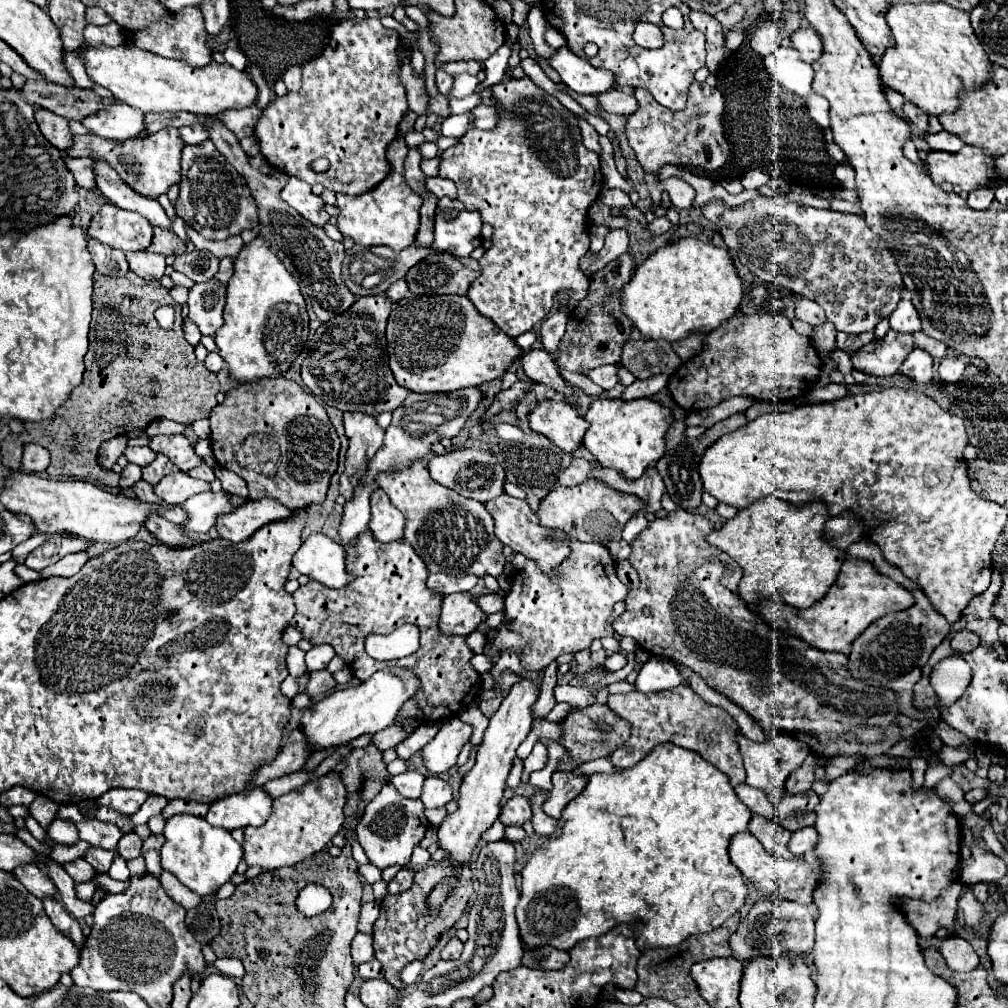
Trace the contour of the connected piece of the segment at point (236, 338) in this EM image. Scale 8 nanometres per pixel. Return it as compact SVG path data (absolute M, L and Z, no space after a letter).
M260 238L246 244L234 260L234 276L228 282L228 294L226 294L224 326L214 334L214 338L218 354L228 364L226 368L230 372L230 378L242 384L258 382L262 378L282 376L300 356L304 342L308 340L308 312L300 286L292 278L292 274L284 268L284 264L278 260L278 256L270 252L270 248Z

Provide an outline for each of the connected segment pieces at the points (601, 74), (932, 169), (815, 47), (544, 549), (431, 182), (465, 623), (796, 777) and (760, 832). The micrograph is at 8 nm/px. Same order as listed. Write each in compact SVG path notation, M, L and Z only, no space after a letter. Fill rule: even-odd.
M558 48L550 58L548 64L560 74L562 82L566 82L570 88L596 88L596 94L610 90L614 86L612 74L604 68L594 68L586 60L570 60L576 58L576 54L570 48Z
M964 146L956 154L946 150L930 150L926 154L926 168L934 184L942 186L948 182L966 192L976 186L988 186L994 180L994 156L984 154L974 146Z
M808 24L792 34L792 44L806 64L814 64L822 56L822 38Z
M500 494L500 496L496 496L496 498L492 498L492 500L486 502L486 510L494 518L494 534L496 534L496 538L504 546L510 546L514 552L520 552L526 558L532 558L532 560L540 562L540 568L546 574L550 574L568 556L568 544L562 542L562 540L558 540L562 536L562 532L560 530L544 530L538 524L538 516L530 510L530 506L528 506L526 500L518 500L514 496ZM548 534L552 534L554 538L550 540Z
M428 178L426 180L426 188L432 192L432 194L436 194L438 198L442 198L442 196L450 196L450 198L457 197L457 188L456 184L452 180L444 179L444 178Z
M448 594L442 600L440 614L440 632L442 634L460 634L466 636L480 622L486 620L486 614L474 604L470 594Z
M813 754L808 756L808 758L804 760L804 764L802 764L796 772L792 772L792 774L788 776L788 780L786 780L786 792L798 794L798 792L808 792L808 790L812 790L810 784L814 782L814 766L820 764L820 766L823 767L826 765L826 761L826 759L818 758Z
M752 816L750 834L756 836L770 854L780 856L780 858L784 858L784 860L796 858L796 856L788 850L790 832L784 830L780 824L776 824L776 822L772 822L772 820L764 818L764 816Z

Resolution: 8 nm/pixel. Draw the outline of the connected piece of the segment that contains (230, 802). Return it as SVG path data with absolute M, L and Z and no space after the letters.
M252 786L232 798L212 802L206 820L212 826L226 830L246 828L248 824L264 824L272 812L274 798L264 790L264 786Z

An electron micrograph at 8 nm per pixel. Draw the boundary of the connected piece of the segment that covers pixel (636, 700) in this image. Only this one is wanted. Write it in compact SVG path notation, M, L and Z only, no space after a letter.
M692 688L668 690L662 694L612 694L608 698L608 706L612 706L616 714L620 714L624 720L632 724L630 740L620 750L616 750L616 754L610 756L616 768L630 768L638 764L656 744L674 742L682 748L700 752L708 762L712 762L730 778L732 786L744 784L744 766L734 738L738 734L736 722L722 708L704 702Z

